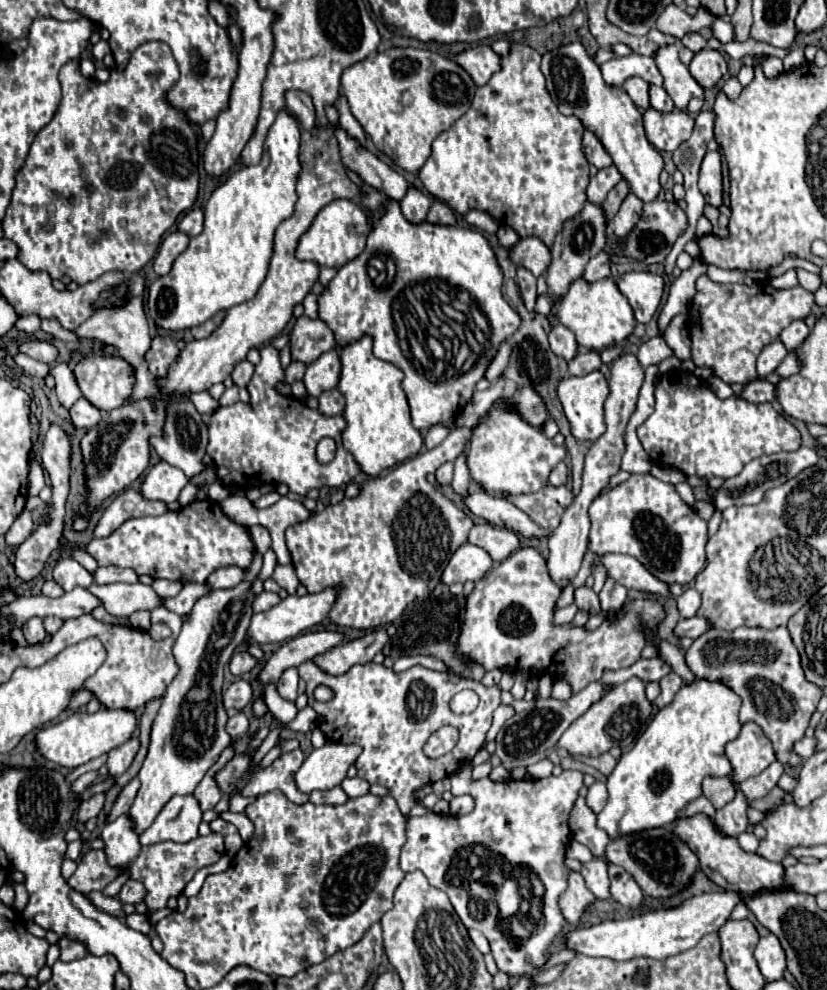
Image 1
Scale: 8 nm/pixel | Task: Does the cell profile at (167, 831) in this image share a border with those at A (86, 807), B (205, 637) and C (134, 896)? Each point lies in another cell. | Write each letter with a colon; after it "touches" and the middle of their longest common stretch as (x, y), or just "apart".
A: apart
B: touches (163, 807)
C: apart

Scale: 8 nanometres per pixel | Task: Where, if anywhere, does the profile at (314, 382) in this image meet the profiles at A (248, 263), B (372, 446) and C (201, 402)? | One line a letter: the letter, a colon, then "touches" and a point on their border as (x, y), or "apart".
A: apart
B: touches (340, 366)
C: apart

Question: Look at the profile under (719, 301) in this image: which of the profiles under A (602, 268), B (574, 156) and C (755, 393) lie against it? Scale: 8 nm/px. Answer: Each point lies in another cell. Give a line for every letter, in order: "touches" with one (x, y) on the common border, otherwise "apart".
A: apart
B: apart
C: touches (748, 382)

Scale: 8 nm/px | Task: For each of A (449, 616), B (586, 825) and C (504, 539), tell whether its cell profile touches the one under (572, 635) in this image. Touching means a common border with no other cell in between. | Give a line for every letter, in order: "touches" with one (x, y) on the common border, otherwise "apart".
A: touches (460, 630)
B: apart
C: touches (508, 556)

